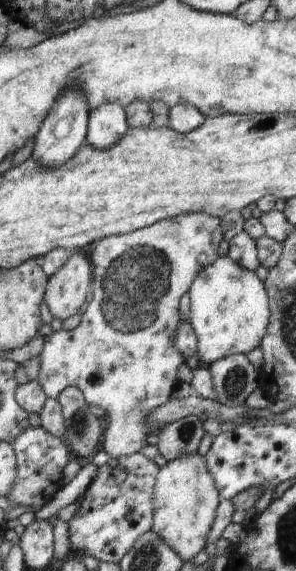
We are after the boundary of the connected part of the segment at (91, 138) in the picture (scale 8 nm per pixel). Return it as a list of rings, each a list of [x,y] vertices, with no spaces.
[[[109,102],[89,114],[85,143],[98,150],[106,150],[121,141],[129,130],[124,107],[117,102]]]

